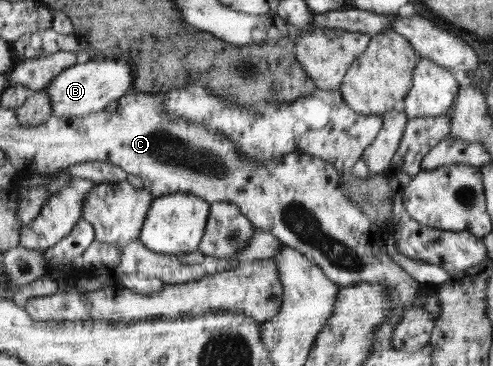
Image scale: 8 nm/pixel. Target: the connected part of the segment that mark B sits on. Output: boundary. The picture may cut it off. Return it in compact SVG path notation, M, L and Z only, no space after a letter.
M98 56L96 59L64 69L60 76L45 88L45 92L50 97L52 115L73 118L103 111L113 101L119 101L121 96L135 93L133 83L135 83L135 76L128 61Z

